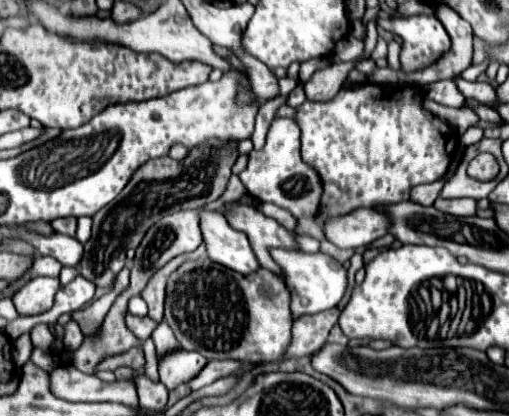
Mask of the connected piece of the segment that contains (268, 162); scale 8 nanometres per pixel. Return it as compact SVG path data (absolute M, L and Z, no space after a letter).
M282 118L280 124L270 126L264 148L248 154L248 164L240 172L240 180L246 186L248 194L258 198L260 202L272 202L280 208L286 208L298 222L294 230L296 234L325 240L323 228L314 218L322 194L322 184L318 174L300 158L300 130L294 120Z

